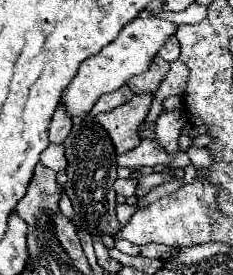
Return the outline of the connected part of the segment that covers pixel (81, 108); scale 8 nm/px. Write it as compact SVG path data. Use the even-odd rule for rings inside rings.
M136 17L134 21L124 25L124 29L118 33L118 37L110 45L106 45L96 57L90 57L84 63L80 63L78 75L62 95L62 103L66 105L70 115L88 113L102 95L112 93L118 87L126 85L130 77L148 71L152 59L166 45L166 41L174 37L176 29L178 29L176 23L160 17Z

